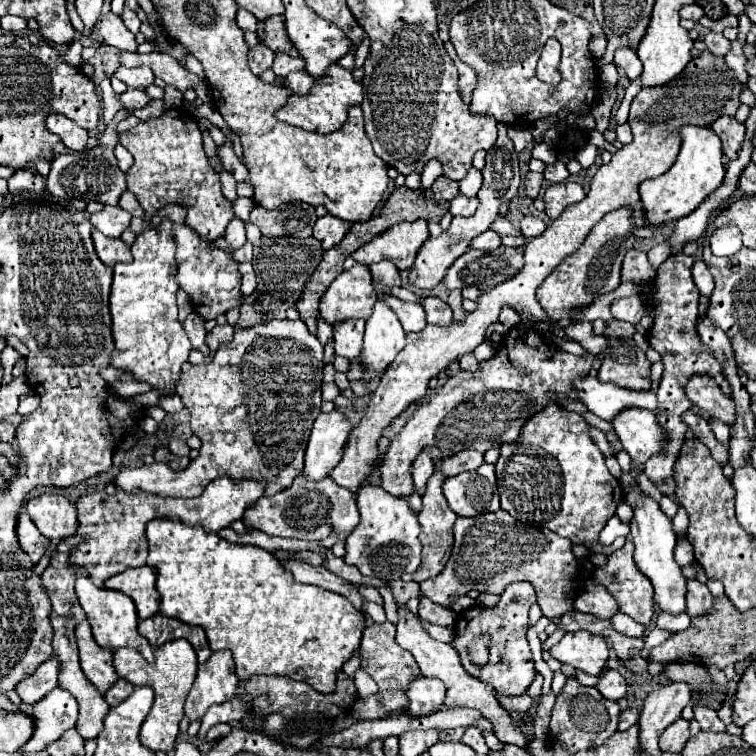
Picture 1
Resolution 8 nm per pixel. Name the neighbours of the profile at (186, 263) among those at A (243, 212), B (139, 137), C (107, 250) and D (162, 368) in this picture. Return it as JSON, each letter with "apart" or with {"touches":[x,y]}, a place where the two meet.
{"A":"apart","B":{"touches":[197,233]},"C":"apart","D":{"touches":[175,257]}}

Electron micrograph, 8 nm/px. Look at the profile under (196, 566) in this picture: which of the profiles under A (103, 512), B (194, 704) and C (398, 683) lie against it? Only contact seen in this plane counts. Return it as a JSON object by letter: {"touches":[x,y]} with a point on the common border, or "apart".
{"A":{"touches":[184,523]},"B":{"touches":[232,659]},"C":{"touches":[361,639]}}

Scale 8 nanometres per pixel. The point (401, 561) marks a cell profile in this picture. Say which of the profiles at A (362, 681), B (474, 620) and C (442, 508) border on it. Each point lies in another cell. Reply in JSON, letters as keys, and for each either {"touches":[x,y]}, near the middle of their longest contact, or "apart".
{"A":"apart","B":"apart","C":{"touches":[419,542]}}

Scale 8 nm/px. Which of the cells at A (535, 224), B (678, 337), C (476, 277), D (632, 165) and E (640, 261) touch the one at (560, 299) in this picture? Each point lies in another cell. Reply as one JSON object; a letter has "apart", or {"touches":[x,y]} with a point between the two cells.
{"A":"apart","B":"apart","C":"apart","D":{"touches":[568,255]},"E":{"touches":[621,263]}}

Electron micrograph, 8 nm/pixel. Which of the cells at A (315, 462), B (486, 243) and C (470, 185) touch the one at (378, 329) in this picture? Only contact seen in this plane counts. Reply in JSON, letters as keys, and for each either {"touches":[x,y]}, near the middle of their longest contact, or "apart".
{"A":"apart","B":"apart","C":"apart"}

